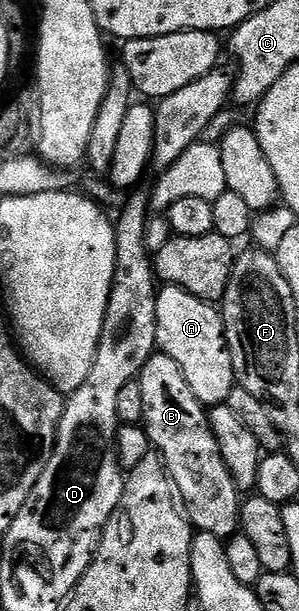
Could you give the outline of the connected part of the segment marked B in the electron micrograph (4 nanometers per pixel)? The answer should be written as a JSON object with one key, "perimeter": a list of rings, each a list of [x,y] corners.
{"perimeter":[[[155,351],[153,356],[142,367],[138,375],[140,390],[144,390],[144,427],[150,439],[153,451],[162,457],[166,464],[166,473],[174,484],[175,493],[187,520],[199,532],[216,534],[223,542],[235,535],[240,528],[240,493],[236,482],[232,482],[232,474],[220,454],[220,446],[214,437],[214,427],[210,424],[207,409],[192,394],[192,386],[188,386],[188,378],[184,378],[184,370],[172,358]]]}

